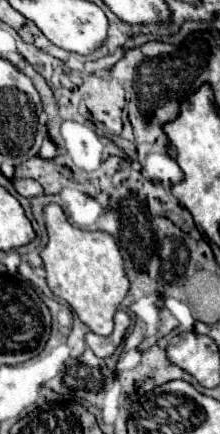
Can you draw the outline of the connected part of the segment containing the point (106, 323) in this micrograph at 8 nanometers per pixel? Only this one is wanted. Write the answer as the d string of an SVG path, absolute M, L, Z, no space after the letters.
M47 204L43 208L43 218L49 242L41 250L41 260L51 292L65 300L91 332L109 336L113 330L113 314L129 290L123 258L115 240L105 232L87 232L71 226L65 212L57 204Z

